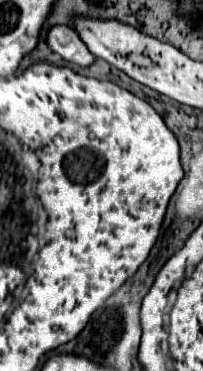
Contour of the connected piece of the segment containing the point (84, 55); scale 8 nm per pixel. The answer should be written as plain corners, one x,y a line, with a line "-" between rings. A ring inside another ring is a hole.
66,25
52,27
48,33
48,45
64,61
74,63
78,67
90,67
96,61
96,57
90,53
86,43
78,37
78,33
72,27
66,27

